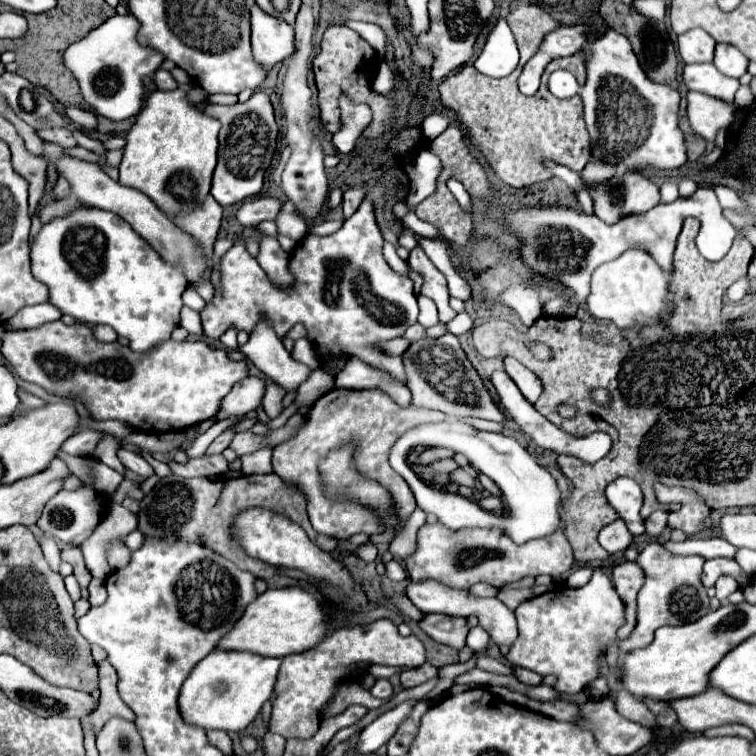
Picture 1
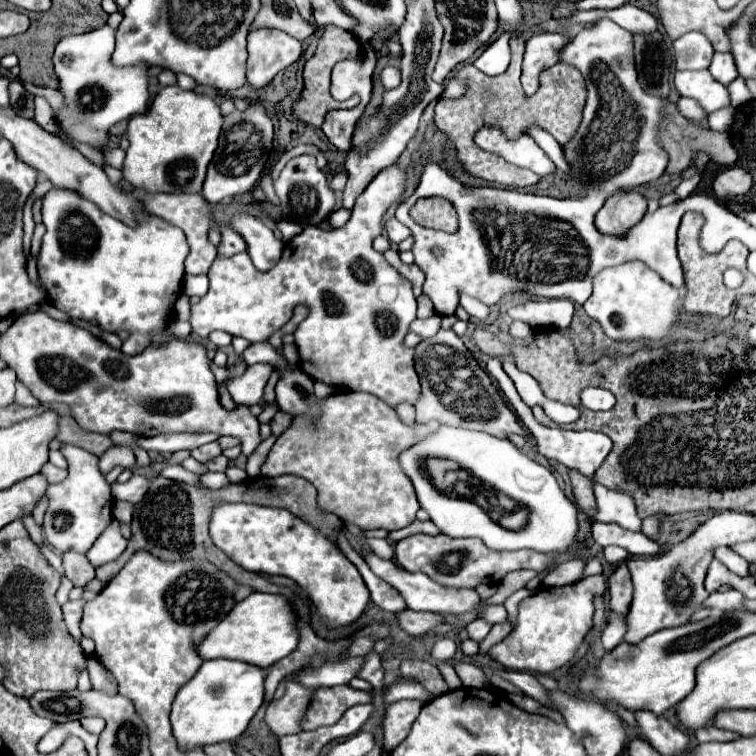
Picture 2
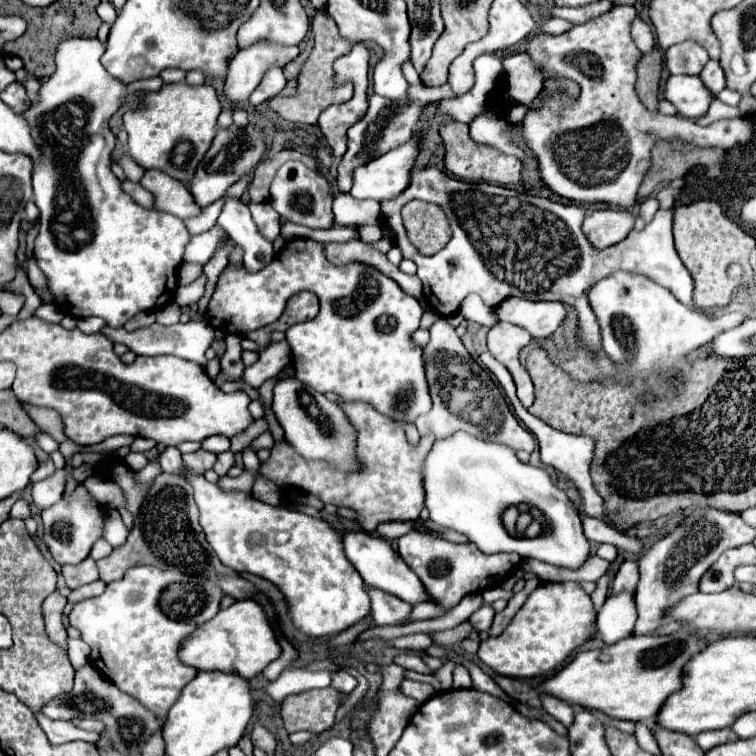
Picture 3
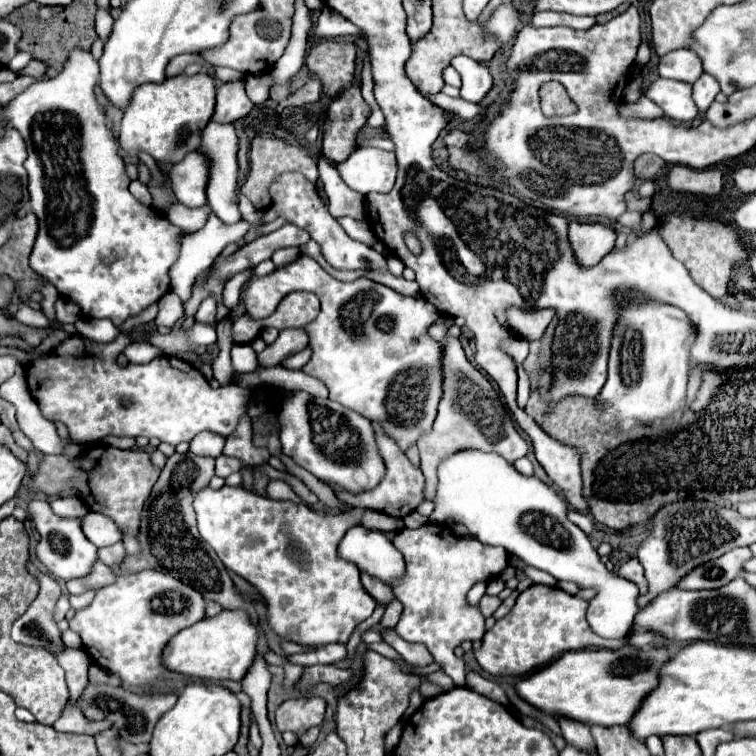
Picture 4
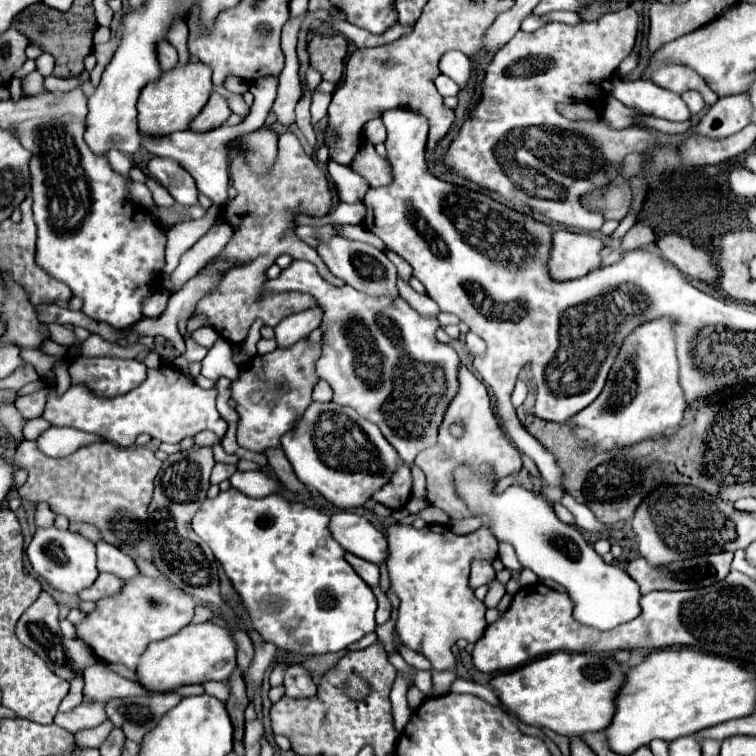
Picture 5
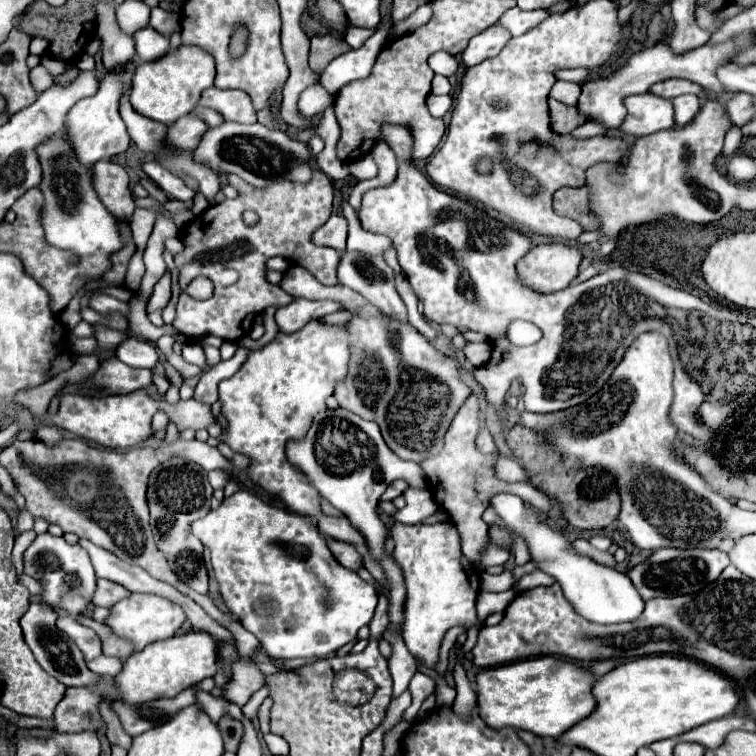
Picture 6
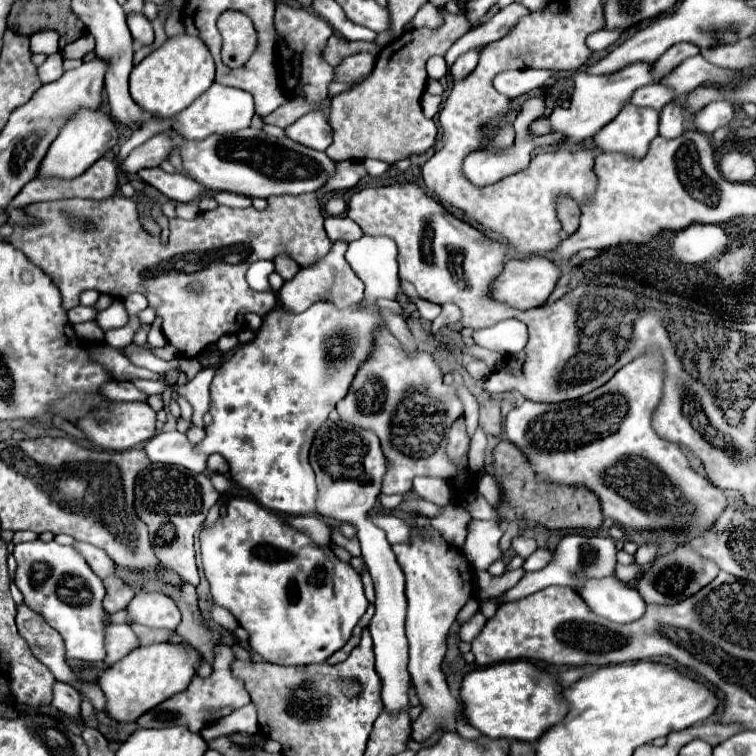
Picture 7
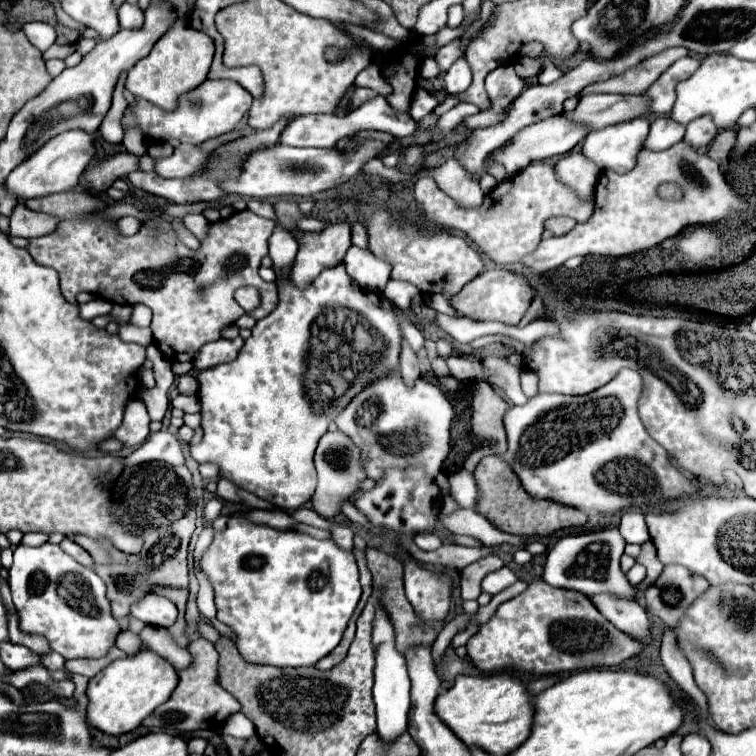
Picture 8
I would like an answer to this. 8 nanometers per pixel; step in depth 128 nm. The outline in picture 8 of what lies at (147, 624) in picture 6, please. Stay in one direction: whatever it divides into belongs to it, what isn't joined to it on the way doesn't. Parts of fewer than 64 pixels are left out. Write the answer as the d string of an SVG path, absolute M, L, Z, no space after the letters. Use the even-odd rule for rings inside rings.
M148 594L140 604L132 606L132 616L150 624L150 626L162 626L168 628L176 622L178 610L172 600L168 600L162 594Z

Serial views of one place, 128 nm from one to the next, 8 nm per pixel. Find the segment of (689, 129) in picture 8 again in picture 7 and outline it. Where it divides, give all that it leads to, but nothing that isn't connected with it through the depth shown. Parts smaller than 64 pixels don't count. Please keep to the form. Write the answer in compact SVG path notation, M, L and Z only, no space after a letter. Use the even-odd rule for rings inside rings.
M712 102L706 108L702 108L696 118L692 128L696 132L702 132L706 136L712 136L714 130L726 126L734 118L734 106L728 102Z

